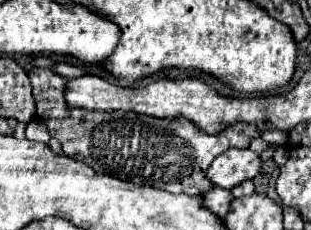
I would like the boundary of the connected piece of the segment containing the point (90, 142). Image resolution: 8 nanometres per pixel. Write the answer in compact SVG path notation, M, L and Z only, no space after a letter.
M31 70L33 98L37 104L37 116L47 124L49 134L61 142L63 152L69 158L89 162L99 174L109 174L121 180L129 180L157 190L207 194L215 184L207 178L211 162L227 148L247 148L249 138L257 138L259 130L253 124L231 124L219 134L205 134L189 120L153 118L137 112L99 112L83 108L67 108L65 92L69 78L59 76L53 70Z

